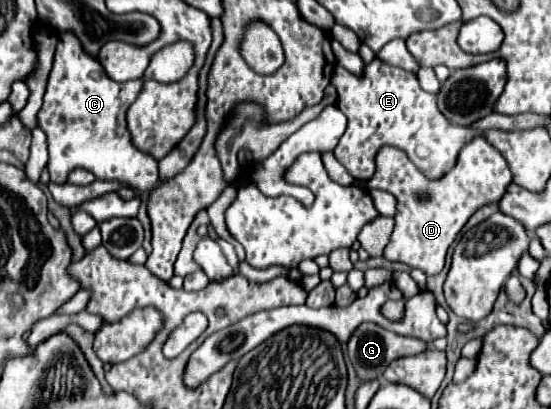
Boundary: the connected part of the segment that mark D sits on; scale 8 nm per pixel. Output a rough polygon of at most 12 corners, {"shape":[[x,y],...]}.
{"shape":[[481,137],[429,181],[377,153],[367,189],[397,199],[389,261],[441,273],[447,249],[513,173]]}

